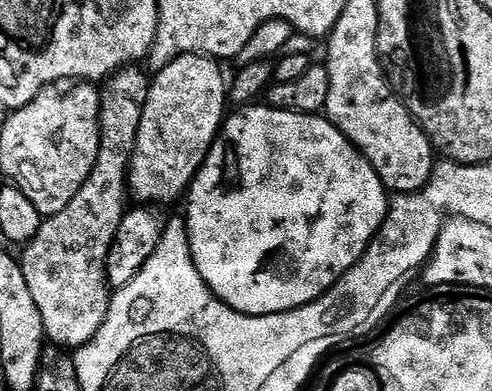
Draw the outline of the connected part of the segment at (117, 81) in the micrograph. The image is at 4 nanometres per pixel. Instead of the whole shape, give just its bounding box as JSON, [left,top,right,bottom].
[20,66,152,350]

